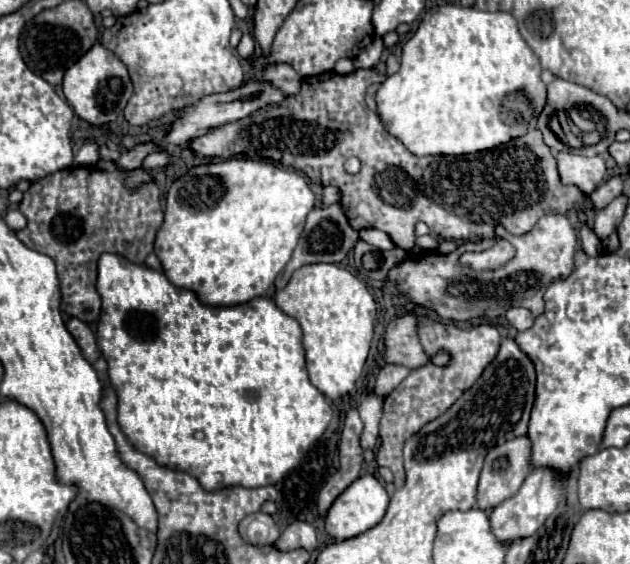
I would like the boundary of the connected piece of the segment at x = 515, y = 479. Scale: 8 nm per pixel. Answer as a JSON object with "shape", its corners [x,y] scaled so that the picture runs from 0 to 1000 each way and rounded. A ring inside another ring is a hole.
{"shape":[[[837,771],[817,775],[811,782],[802,782],[798,789],[783,793],[770,810],[770,824],[760,849],[760,874],[757,874],[760,902],[767,906],[783,902],[811,878],[817,878],[840,839],[843,839],[843,778]]]}

